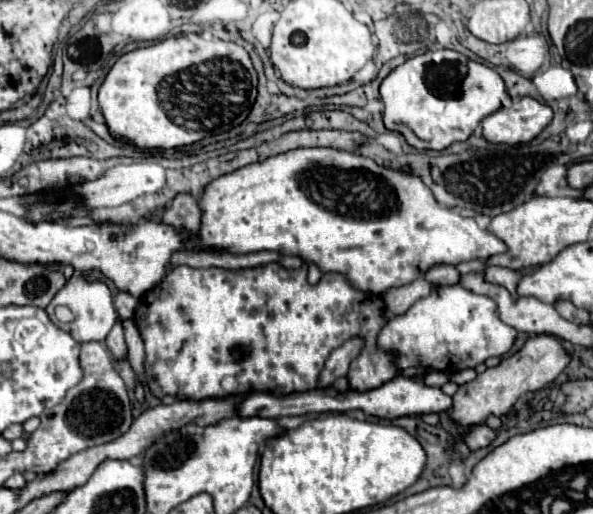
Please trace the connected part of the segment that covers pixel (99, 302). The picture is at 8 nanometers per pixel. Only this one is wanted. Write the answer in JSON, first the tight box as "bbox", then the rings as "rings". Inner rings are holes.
{"bbox":[46,274,118,342],"rings":[[[74,274],[60,290],[58,294],[52,298],[52,302],[46,306],[46,314],[50,316],[50,320],[56,324],[56,326],[62,326],[64,330],[70,330],[74,334],[74,340],[78,342],[90,342],[90,340],[98,340],[102,342],[104,336],[112,330],[114,322],[118,320],[118,314],[114,310],[114,302],[112,302],[112,294],[108,290],[108,286],[104,282],[90,282],[86,280],[84,276],[78,276]],[[56,306],[66,306],[70,308],[70,312],[74,314],[74,320],[64,324],[60,322],[56,316],[54,316],[54,310]]]}

